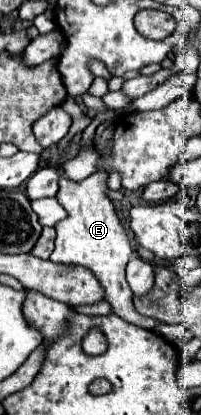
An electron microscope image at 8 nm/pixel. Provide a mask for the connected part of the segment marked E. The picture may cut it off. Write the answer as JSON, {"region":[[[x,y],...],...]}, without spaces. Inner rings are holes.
{"region":[[[66,156],[60,158],[60,162],[56,164],[56,170],[60,174],[60,190],[58,190],[56,198],[58,198],[60,206],[68,212],[68,216],[56,224],[56,234],[58,234],[56,236],[56,248],[50,256],[50,260],[62,262],[62,264],[80,264],[80,266],[90,268],[96,274],[96,278],[100,280],[100,284],[104,286],[106,302],[112,304],[114,314],[118,314],[120,318],[124,318],[132,324],[154,330],[160,324],[160,320],[142,316],[140,312],[134,310],[134,304],[130,302],[132,292],[130,292],[128,282],[124,278],[124,268],[130,260],[132,248],[130,248],[128,236],[120,224],[120,218],[116,214],[114,204],[106,196],[110,174],[106,170],[98,170],[98,172],[90,174],[88,178],[74,182],[66,176],[64,162],[66,162]]]}

